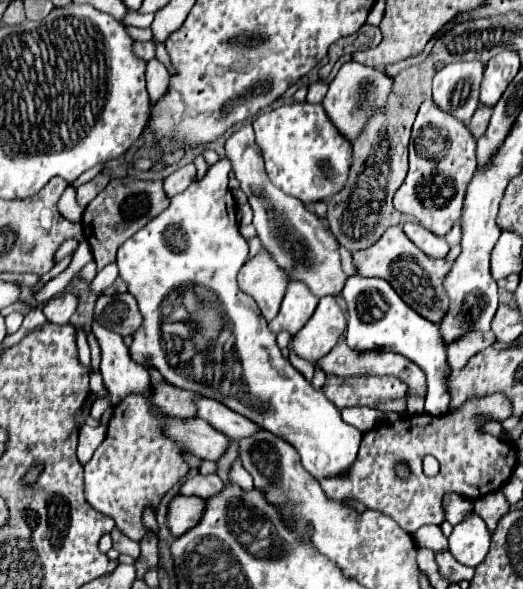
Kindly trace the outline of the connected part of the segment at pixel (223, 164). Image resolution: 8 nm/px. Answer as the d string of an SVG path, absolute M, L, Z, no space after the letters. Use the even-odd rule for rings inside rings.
M227 158L219 160L207 170L201 180L195 180L185 192L171 198L167 210L153 218L145 228L131 236L117 252L119 276L127 284L127 290L137 298L139 310L143 314L143 326L135 332L131 344L131 358L137 362L149 362L163 374L167 382L181 390L199 392L203 396L213 396L231 410L243 414L245 418L257 422L261 428L273 432L275 436L293 444L301 456L303 468L317 480L335 478L347 474L355 464L355 456L363 438L363 432L341 420L341 412L329 402L319 390L315 390L305 376L291 366L287 358L281 356L281 350L275 342L275 334L267 328L267 320L259 314L255 300L249 294L243 294L237 286L237 272L245 264L249 246L239 234L237 226L237 202L227 188L227 176L231 164ZM185 232L187 246L181 246ZM184 284L198 284L215 290L219 302L235 326L235 346L239 346L239 360L243 362L243 396L241 398L223 398L215 390L207 390L203 382L191 381L183 374L175 374L175 368L169 364L167 354L163 354L159 326L159 302L172 290Z

